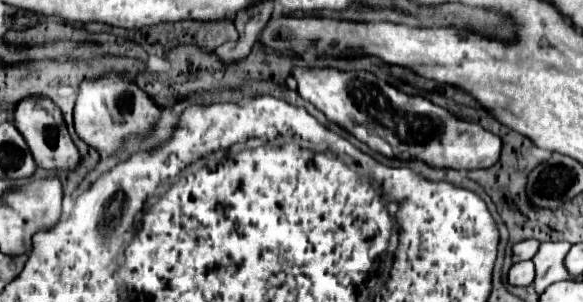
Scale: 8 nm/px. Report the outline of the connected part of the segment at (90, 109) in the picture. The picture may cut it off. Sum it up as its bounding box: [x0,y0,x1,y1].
[73,72,159,154]

